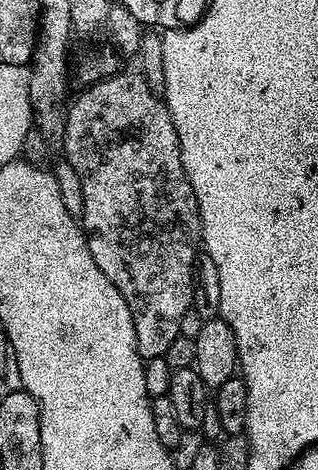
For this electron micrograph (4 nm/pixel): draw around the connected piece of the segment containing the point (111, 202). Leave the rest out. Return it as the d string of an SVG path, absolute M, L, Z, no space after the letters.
M118 73L90 82L88 85L90 87L73 104L71 104L72 102L68 104L65 112L65 136L63 138L64 162L69 163L71 169L75 169L75 173L79 176L79 189L83 197L79 222L85 232L85 240L89 242L91 257L95 261L95 265L99 265L99 269L103 269L103 274L107 276L107 281L111 281L111 285L115 285L115 289L119 289L119 293L123 293L123 301L127 301L127 309L131 309L131 317L135 325L137 352L145 361L159 359L165 356L171 343L180 337L180 321L183 318L183 313L187 313L193 305L193 273L201 243L201 214L197 212L197 198L191 189L189 179L185 176L179 137L169 107L160 94L152 91L143 75L140 73L134 73L134 75Z

